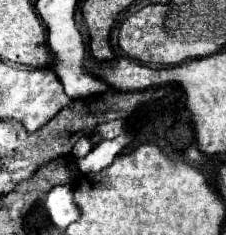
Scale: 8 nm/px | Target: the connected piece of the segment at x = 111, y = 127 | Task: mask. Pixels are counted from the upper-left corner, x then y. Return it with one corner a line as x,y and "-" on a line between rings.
109,121
109,123
103,123
95,129
95,133
103,135
105,139
113,139
117,137
119,133
123,133
123,127
125,127
125,121

